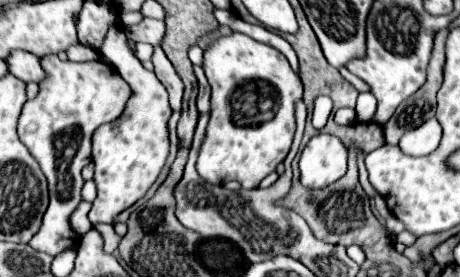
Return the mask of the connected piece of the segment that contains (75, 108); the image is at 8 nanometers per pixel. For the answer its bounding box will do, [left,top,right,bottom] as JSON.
[18,54,132,256]

